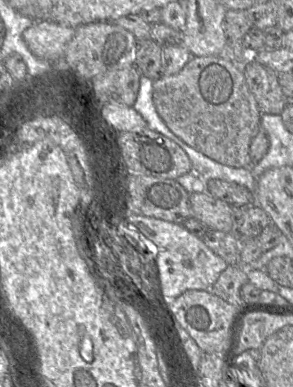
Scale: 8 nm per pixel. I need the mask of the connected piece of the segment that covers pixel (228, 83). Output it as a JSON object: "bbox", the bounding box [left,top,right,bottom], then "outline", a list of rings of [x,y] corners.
{"bbox":[153,55,262,167],"outline":[[[225,55],[191,57],[177,74],[153,81],[153,102],[167,127],[194,150],[229,167],[251,167],[250,145],[261,129],[262,114],[246,83],[241,63]]]}

